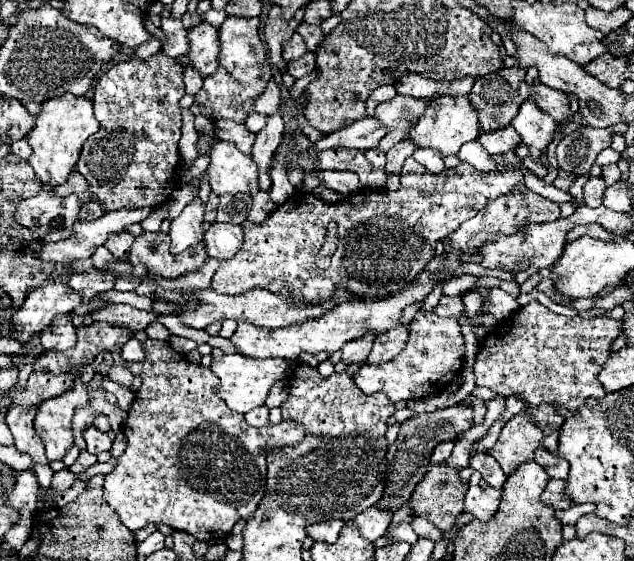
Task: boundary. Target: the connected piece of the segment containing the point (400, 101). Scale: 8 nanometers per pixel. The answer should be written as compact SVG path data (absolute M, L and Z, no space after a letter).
M396 94L388 102L380 102L376 106L374 118L380 120L380 124L388 130L388 134L378 142L376 150L388 152L396 142L408 138L410 122L416 120L422 114L424 106L426 104L422 100L416 100L416 98L410 98L410 96L402 96L402 94Z

